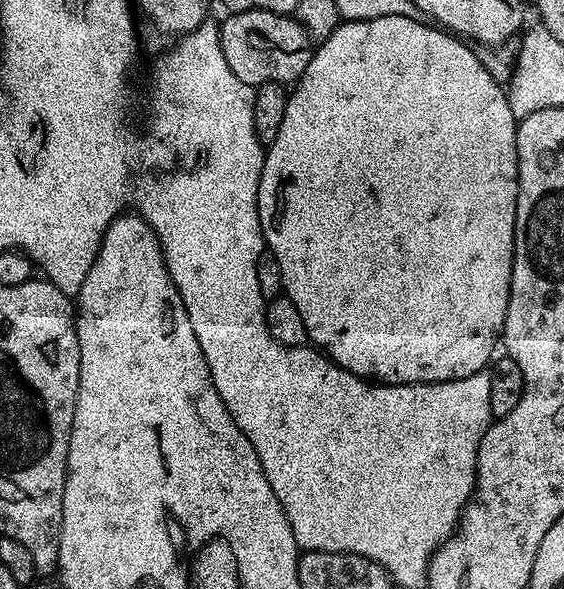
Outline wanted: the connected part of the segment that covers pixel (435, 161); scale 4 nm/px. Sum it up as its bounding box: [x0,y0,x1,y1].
[257,16,519,386]

